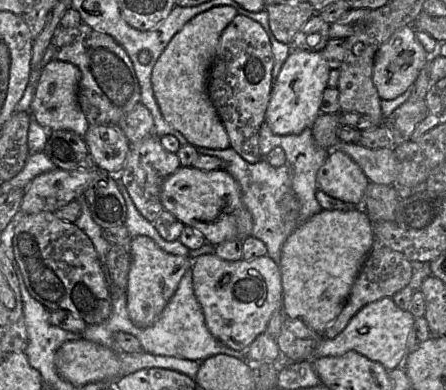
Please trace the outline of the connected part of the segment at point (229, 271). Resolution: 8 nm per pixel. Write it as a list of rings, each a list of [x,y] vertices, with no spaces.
[[[211,253],[196,257],[191,267],[194,294],[209,332],[231,349],[245,352],[265,332],[272,314],[282,304],[279,266],[267,255],[249,261],[225,261]]]

